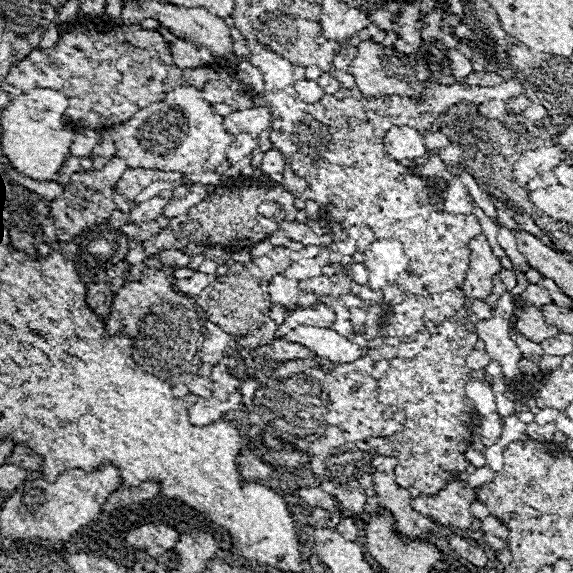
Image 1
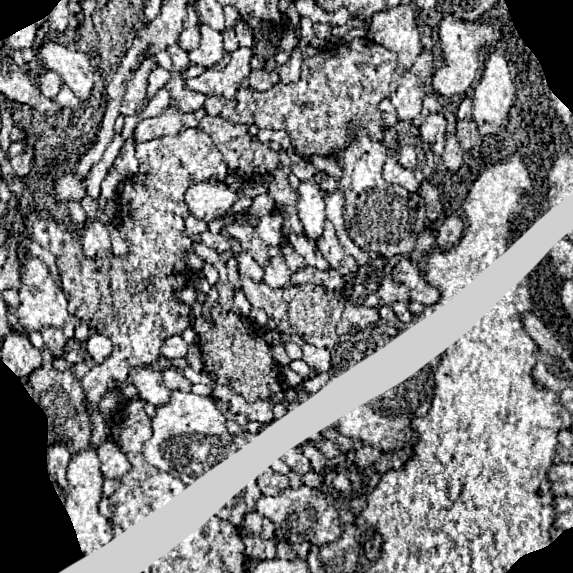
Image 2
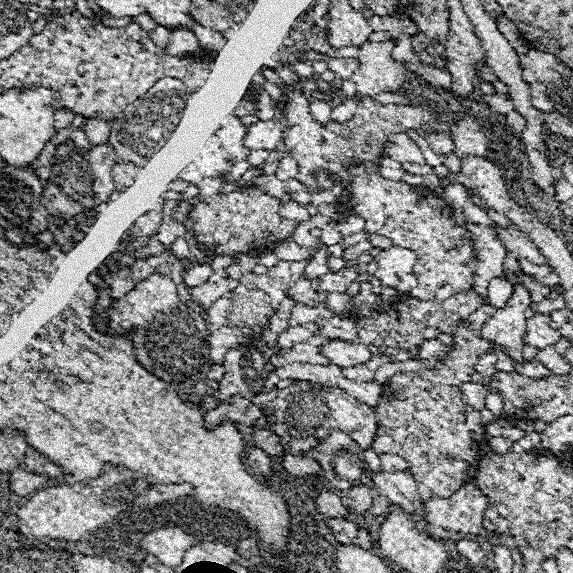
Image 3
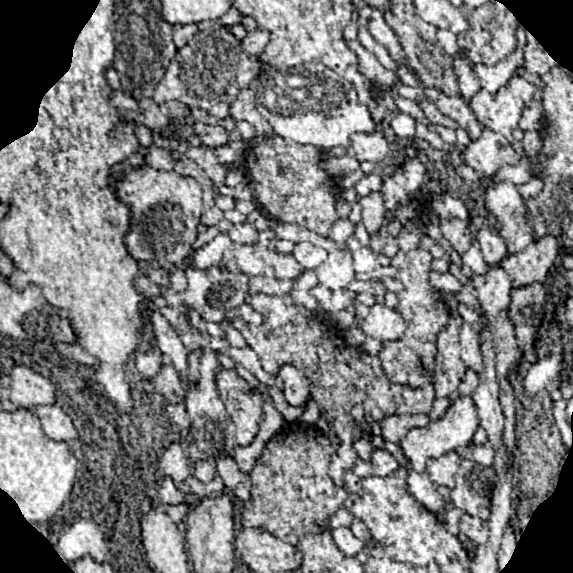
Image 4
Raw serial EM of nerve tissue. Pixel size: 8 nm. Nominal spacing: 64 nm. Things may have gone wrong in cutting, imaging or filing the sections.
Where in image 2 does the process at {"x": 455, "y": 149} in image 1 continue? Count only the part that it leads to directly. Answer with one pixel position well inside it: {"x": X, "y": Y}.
{"x": 66, "y": 188}

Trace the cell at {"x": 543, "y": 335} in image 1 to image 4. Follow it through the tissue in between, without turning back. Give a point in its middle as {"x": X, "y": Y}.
{"x": 441, "y": 472}

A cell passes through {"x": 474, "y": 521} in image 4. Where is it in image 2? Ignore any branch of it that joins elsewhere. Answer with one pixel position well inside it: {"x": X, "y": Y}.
{"x": 209, "y": 10}

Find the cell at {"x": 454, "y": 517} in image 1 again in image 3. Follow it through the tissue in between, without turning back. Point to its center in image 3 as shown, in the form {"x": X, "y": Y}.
{"x": 463, "y": 512}

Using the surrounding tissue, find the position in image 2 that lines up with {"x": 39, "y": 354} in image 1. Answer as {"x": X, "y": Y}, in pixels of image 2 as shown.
{"x": 466, "y": 485}

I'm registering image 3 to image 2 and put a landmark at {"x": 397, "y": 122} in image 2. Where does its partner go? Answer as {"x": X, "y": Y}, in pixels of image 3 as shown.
{"x": 383, "y": 471}

